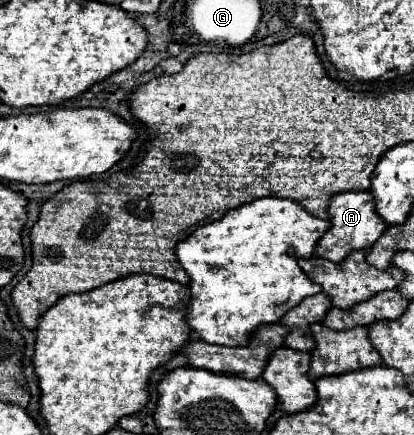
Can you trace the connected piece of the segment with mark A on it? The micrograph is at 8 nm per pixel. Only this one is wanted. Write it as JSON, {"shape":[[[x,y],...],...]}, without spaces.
{"shape":[[[342,192],[330,200],[330,230],[318,242],[316,256],[330,262],[342,262],[354,250],[370,250],[374,242],[384,234],[388,224],[376,214],[376,200],[370,192]]]}

